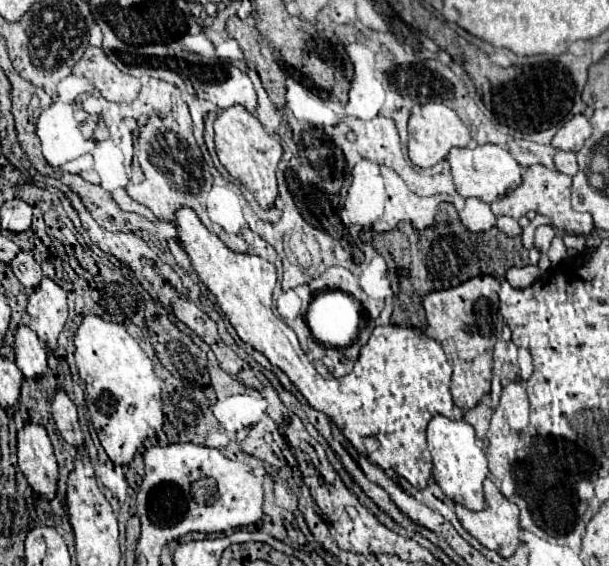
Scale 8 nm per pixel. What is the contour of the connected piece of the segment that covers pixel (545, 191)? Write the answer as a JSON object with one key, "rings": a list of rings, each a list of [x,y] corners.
{"rings":[[[541,164],[529,166],[523,172],[523,182],[509,192],[505,198],[501,198],[499,202],[491,204],[491,210],[495,216],[511,216],[511,218],[521,218],[525,216],[529,210],[539,210],[539,206],[543,204],[543,216],[547,216],[553,222],[553,228],[559,228],[567,234],[575,234],[575,236],[583,236],[587,238],[593,232],[593,218],[587,212],[577,212],[571,208],[571,176],[565,176],[557,170],[549,170]]]}

